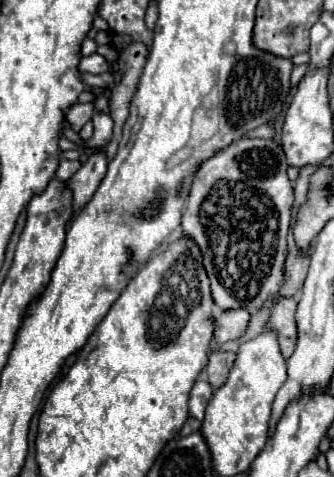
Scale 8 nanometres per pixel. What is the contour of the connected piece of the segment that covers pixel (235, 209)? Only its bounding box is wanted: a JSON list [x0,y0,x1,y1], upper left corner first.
[182,138,294,310]

